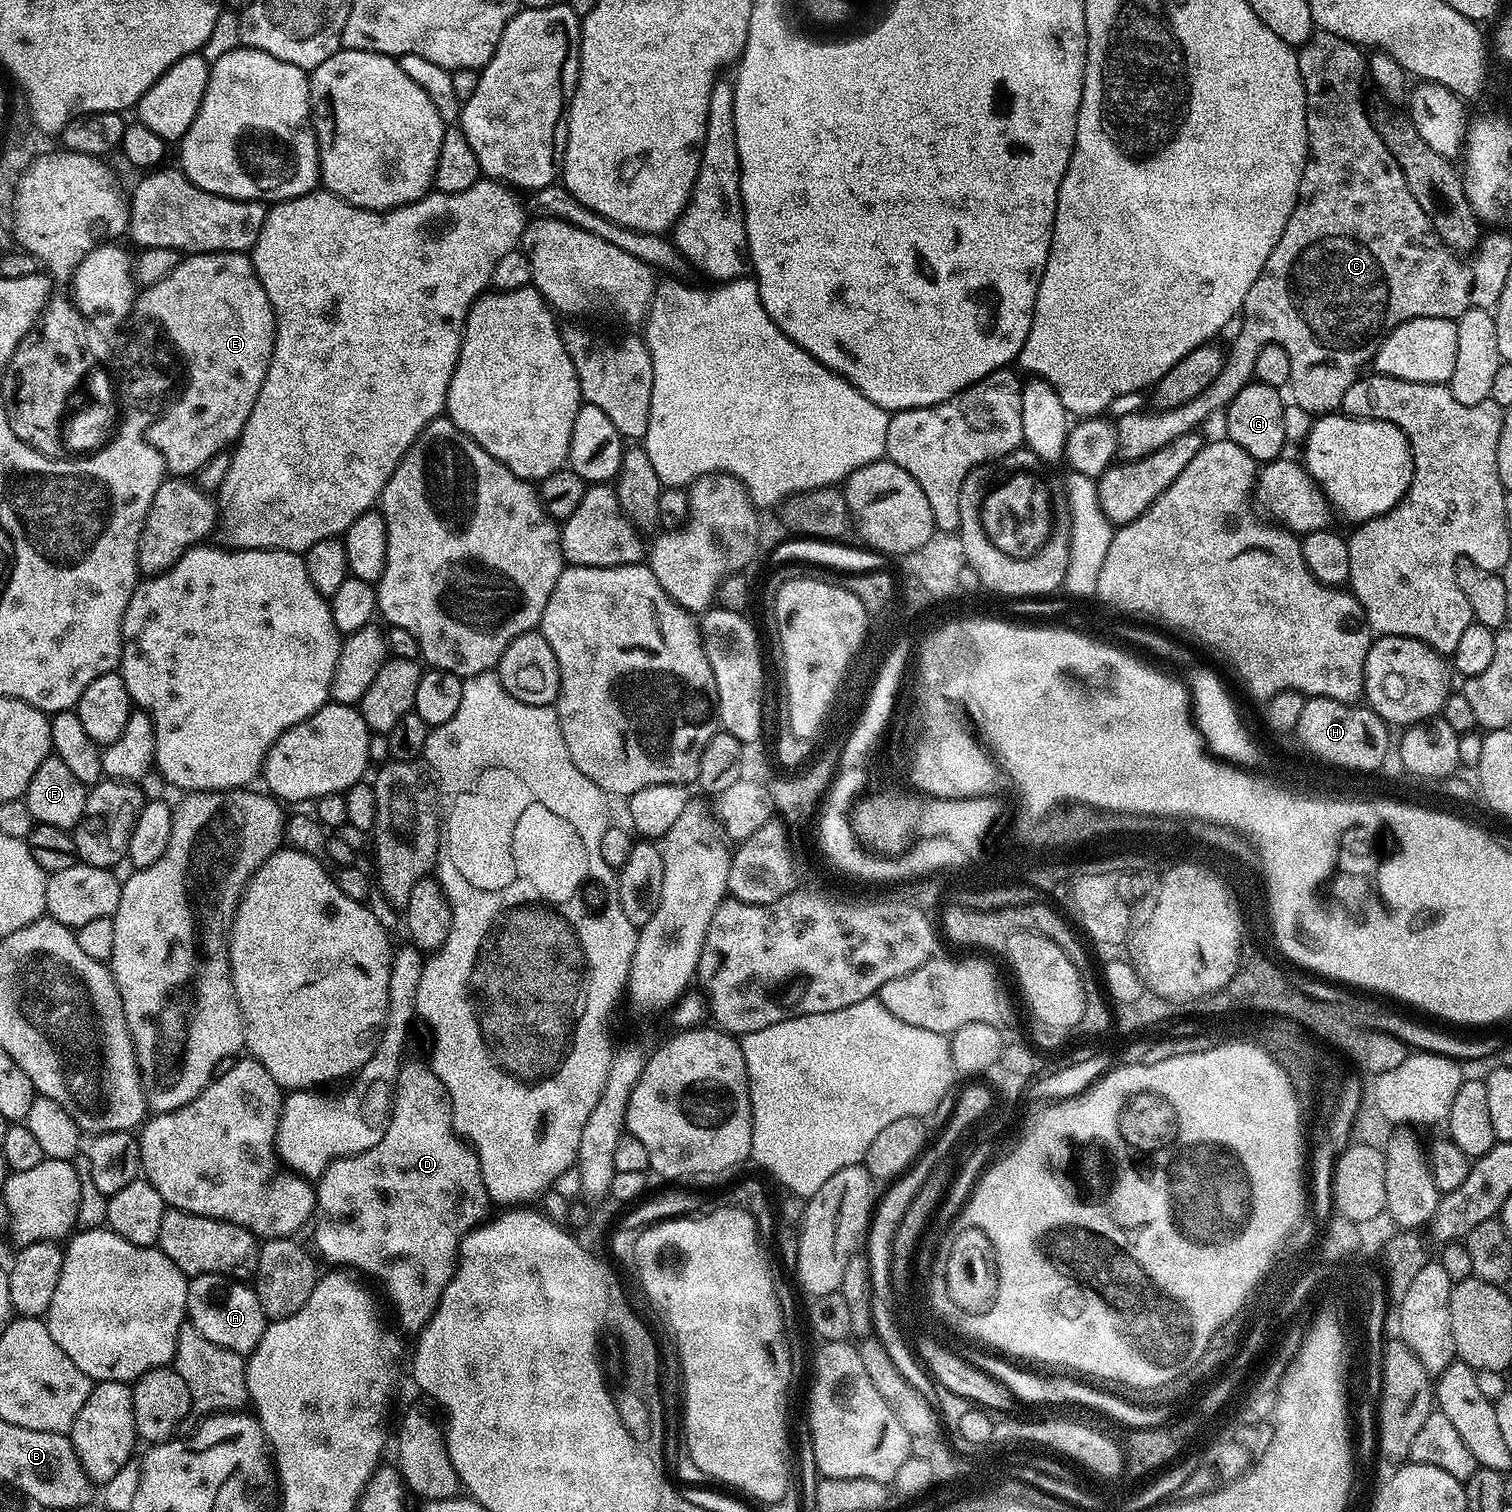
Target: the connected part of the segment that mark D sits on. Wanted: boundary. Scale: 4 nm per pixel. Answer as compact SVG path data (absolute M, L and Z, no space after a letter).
M405 1063L401 1067L396 1079L396 1097L392 1099L392 1117L388 1120L388 1129L382 1138L382 1142L378 1142L378 1146L370 1146L370 1150L359 1152L356 1156L343 1156L340 1160L335 1160L318 1178L315 1189L314 1225L316 1224L317 1248L315 1248L315 1251L321 1257L324 1255L332 1263L329 1265L347 1266L349 1269L357 1270L367 1277L369 1277L368 1275L377 1276L384 1282L384 1286L400 1314L403 1326L409 1328L412 1334L419 1333L420 1329L432 1317L432 1312L440 1301L442 1290L446 1290L450 1278L456 1272L456 1257L460 1251L461 1238L469 1229L479 1225L489 1215L488 1208L490 1209L486 1182L482 1182L482 1170L478 1166L476 1151L457 1136L452 1125L452 1107L450 1106L450 1098L446 1094L446 1086L442 1086L440 1079L432 1073L431 1067L428 1067L425 1063L424 1065Z

